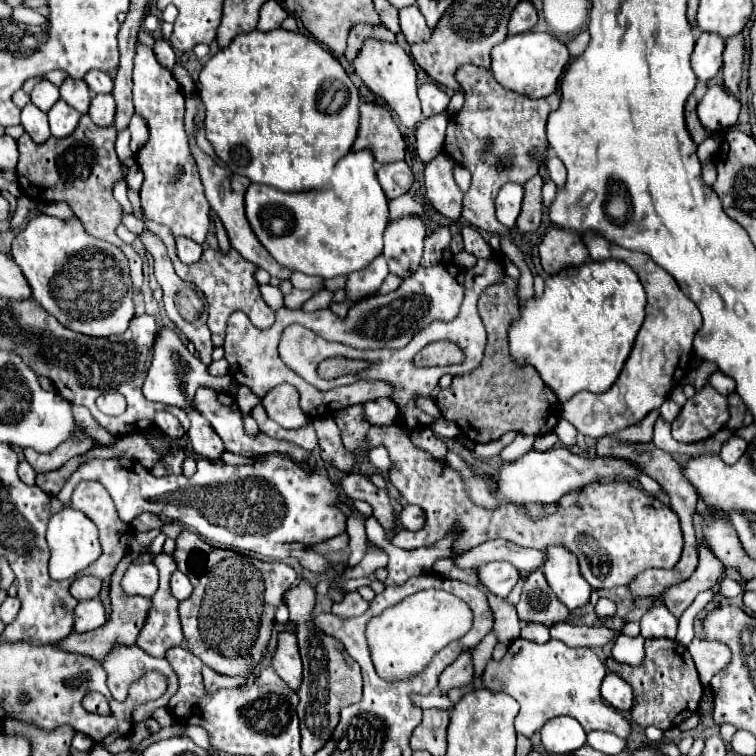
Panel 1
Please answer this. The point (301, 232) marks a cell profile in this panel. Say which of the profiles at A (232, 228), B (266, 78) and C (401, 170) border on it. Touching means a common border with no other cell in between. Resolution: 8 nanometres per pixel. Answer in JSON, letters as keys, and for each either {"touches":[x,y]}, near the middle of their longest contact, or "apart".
{"A":{"touches":[257,236]},"B":{"touches":[306,189]},"C":{"touches":[380,185]}}

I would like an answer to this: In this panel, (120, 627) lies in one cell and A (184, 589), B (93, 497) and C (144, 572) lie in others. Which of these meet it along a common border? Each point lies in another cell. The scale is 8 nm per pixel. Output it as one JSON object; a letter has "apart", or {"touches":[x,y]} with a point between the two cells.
{"A":"apart","B":{"touches":[124,555]},"C":{"touches":[124,591]}}

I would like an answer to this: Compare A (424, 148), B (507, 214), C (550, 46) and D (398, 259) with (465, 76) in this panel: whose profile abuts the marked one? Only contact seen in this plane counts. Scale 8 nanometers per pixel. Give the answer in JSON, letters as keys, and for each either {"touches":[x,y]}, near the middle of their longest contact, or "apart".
{"A":{"touches":[445,134]},"B":{"touches":[495,200]},"C":{"touches":[516,91]},"D":"apart"}

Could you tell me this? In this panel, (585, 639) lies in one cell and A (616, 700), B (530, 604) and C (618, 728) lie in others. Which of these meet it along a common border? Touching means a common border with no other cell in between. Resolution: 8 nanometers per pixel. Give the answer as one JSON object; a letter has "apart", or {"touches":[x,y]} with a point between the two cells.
{"A":"apart","B":{"touches":[559,622]},"C":{"touches":[570,645]}}

